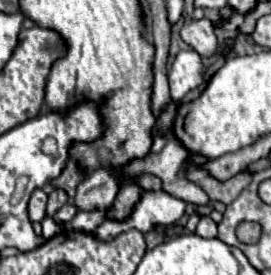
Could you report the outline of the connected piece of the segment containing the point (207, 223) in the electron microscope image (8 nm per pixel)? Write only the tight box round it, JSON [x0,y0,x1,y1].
[196,216,218,238]

